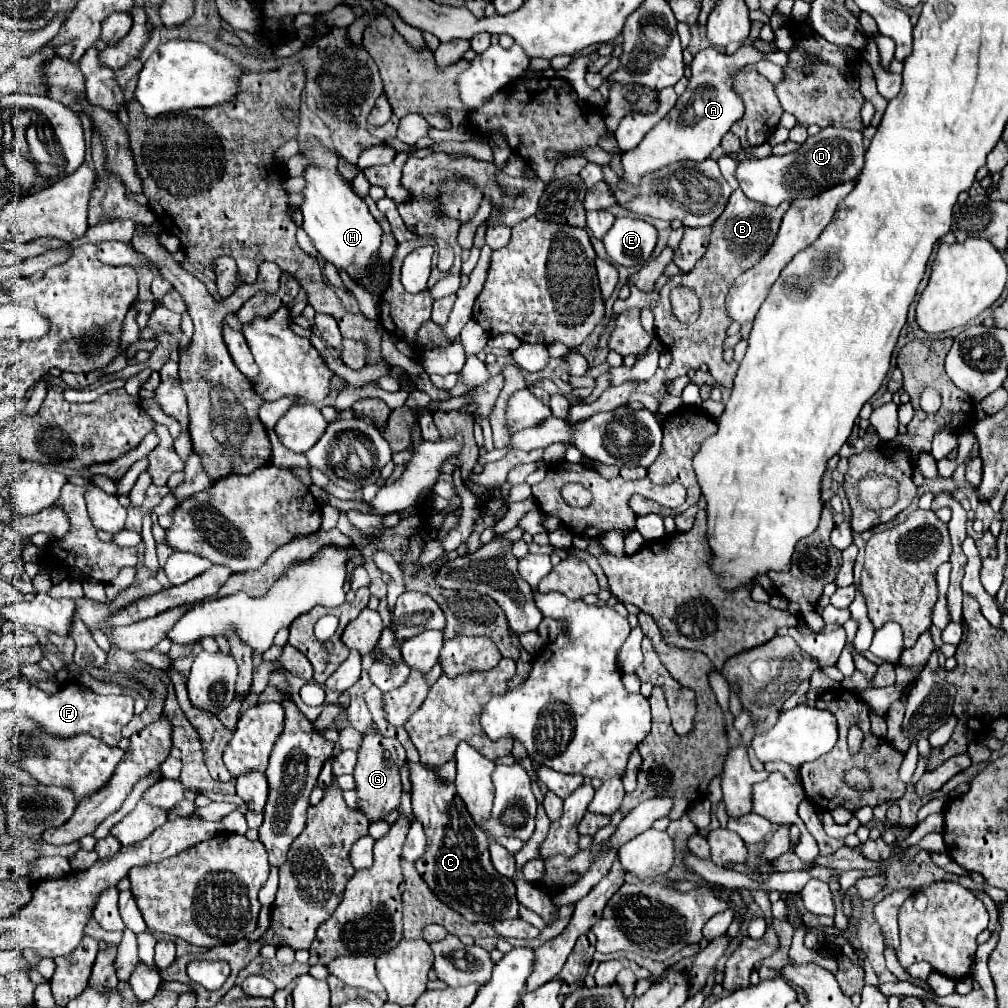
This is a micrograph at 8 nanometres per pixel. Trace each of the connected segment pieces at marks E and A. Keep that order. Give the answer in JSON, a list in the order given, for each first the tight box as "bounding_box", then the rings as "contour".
[{"bounding_box":[604,218,656,264],"contour":[[[616,218],[604,236],[604,246],[612,264],[644,264],[656,246],[656,228],[636,218]]]},{"bounding_box":[622,46,788,186],"contour":[[[742,46],[732,56],[716,52],[716,48],[700,50],[690,64],[692,76],[690,76],[688,88],[678,98],[676,106],[670,110],[670,114],[662,122],[658,122],[644,136],[644,140],[634,150],[628,150],[622,154],[622,170],[624,170],[622,180],[626,184],[638,186],[648,172],[656,172],[668,164],[686,162],[686,160],[694,160],[694,162],[706,160],[712,154],[712,150],[720,144],[722,136],[730,130],[730,126],[736,120],[740,120],[744,114],[742,100],[732,92],[730,76],[736,74],[742,66],[754,64],[762,59],[768,59],[782,67],[788,65],[787,54],[779,50],[764,54],[756,52],[752,46]]]}]

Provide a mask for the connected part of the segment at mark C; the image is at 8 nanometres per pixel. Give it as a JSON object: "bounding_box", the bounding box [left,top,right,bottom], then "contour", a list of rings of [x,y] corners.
{"bounding_box":[408,762,518,922],"contour":[[[408,762],[412,784],[412,812],[424,824],[430,848],[414,866],[428,882],[430,890],[450,908],[462,908],[462,916],[470,922],[494,922],[518,916],[516,886],[500,876],[490,862],[488,840],[482,828],[470,818],[454,782],[444,782],[438,770],[426,768],[422,762]]]}

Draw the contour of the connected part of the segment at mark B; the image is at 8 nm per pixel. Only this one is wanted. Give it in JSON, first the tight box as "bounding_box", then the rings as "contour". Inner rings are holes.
{"bounding_box":[654,188,790,388],"contour":[[[738,188],[732,192],[730,202],[722,216],[714,222],[712,226],[712,236],[710,236],[710,246],[704,254],[704,258],[688,272],[688,274],[676,274],[670,278],[666,286],[662,286],[660,294],[660,304],[654,310],[656,316],[656,336],[664,344],[664,348],[672,354],[672,364],[666,370],[666,380],[674,380],[678,376],[688,374],[690,370],[696,370],[700,364],[708,364],[716,384],[720,388],[732,388],[734,376],[738,372],[738,362],[724,362],[722,360],[722,342],[726,338],[726,328],[730,324],[730,318],[724,308],[724,298],[736,280],[738,274],[742,274],[746,268],[750,268],[754,262],[762,258],[762,254],[772,246],[776,232],[780,228],[780,220],[784,212],[788,210],[790,202],[782,202],[780,206],[772,208],[766,204],[758,204],[754,200],[748,200],[746,194]],[[676,286],[686,286],[696,292],[700,298],[700,318],[692,324],[680,322],[672,314],[670,306],[670,290]]]}

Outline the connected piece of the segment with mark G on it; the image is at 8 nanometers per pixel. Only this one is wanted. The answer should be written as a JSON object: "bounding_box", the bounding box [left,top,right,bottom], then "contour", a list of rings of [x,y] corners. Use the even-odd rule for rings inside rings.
{"bounding_box":[354,730,406,820],"contour":[[[370,730],[362,734],[362,744],[358,750],[358,764],[354,770],[356,778],[356,792],[358,792],[358,804],[360,810],[366,814],[368,820],[380,820],[386,812],[398,808],[400,804],[400,768],[406,764],[406,750],[396,738],[386,738],[378,734],[378,730]],[[388,752],[388,756],[384,756]]]}

